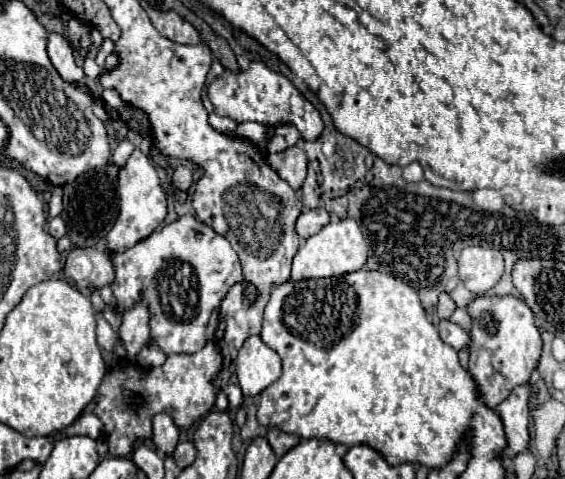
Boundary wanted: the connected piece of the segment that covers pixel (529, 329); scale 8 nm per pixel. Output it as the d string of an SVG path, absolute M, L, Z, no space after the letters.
M517 296L505 298L475 298L467 306L473 326L471 326L471 354L469 354L469 374L475 382L481 402L489 408L501 404L511 388L529 382L533 368L541 356L541 334L535 326L535 316L525 300Z

